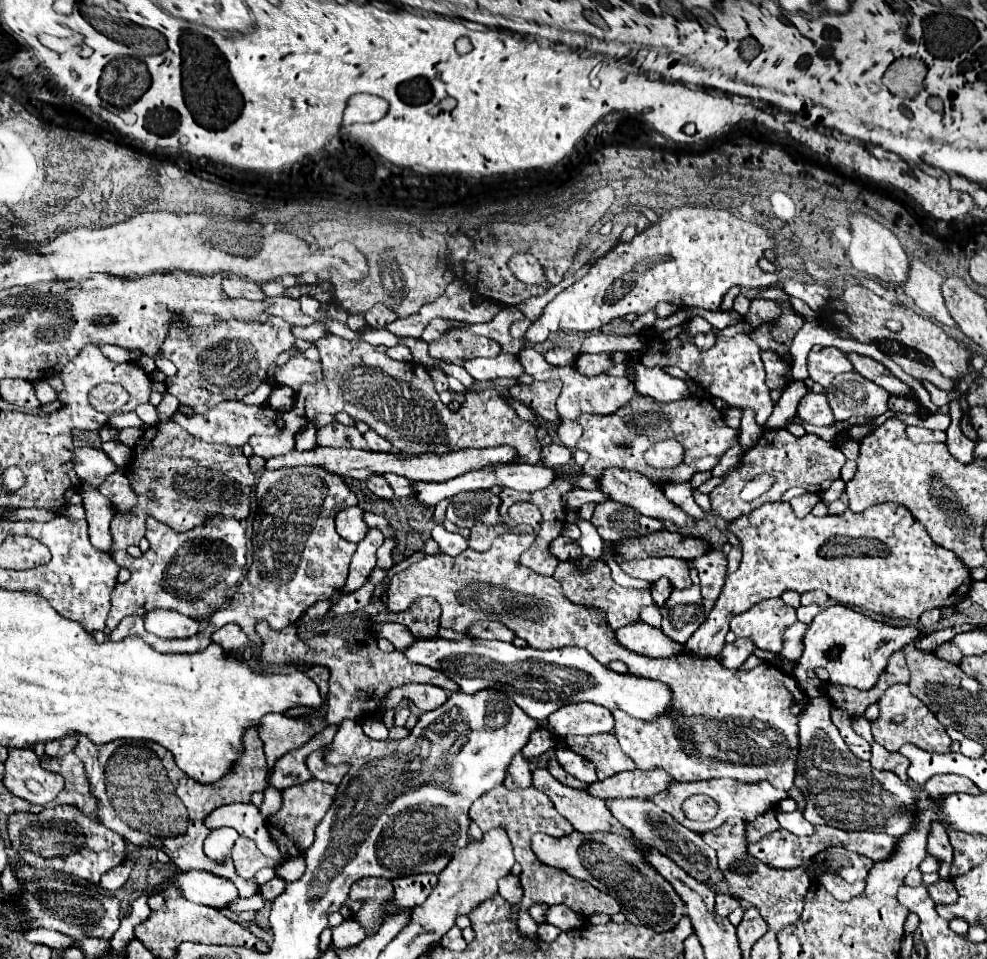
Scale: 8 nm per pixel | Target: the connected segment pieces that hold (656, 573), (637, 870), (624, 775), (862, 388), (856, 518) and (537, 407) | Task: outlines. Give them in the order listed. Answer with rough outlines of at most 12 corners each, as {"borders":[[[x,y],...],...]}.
{"borders":[[[620,560],[632,578],[654,584],[666,578],[672,588],[692,586],[686,560]],[[539,832],[540,862],[592,882],[632,924],[668,932],[674,888],[616,834]],[[662,768],[620,772],[586,788],[602,800],[646,798],[662,792]],[[858,372],[836,376],[826,396],[838,422],[882,416],[890,398]],[[896,502],[734,520],[740,568],[686,652],[786,590],[916,624],[970,570]],[[560,380],[518,384],[510,396],[542,420],[558,420]]]}

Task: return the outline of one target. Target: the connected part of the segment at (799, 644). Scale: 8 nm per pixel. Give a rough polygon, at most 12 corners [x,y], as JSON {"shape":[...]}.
{"shape":[[796,622],[784,632],[782,658],[802,656],[808,624]]}

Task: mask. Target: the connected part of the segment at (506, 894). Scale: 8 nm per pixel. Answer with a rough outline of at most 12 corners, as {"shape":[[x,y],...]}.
{"shape":[[504,876],[500,880],[500,894],[510,904],[522,898],[518,876]]}

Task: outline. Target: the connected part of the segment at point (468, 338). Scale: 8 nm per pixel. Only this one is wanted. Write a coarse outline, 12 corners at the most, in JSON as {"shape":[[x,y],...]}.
{"shape":[[456,328],[430,342],[446,362],[500,354],[500,344]]}

